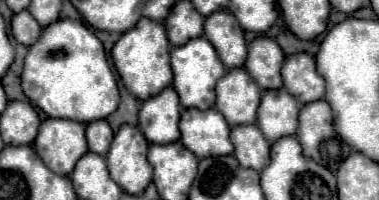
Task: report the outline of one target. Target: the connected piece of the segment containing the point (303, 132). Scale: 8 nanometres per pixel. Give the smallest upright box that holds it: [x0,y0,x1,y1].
[296,100,334,162]

